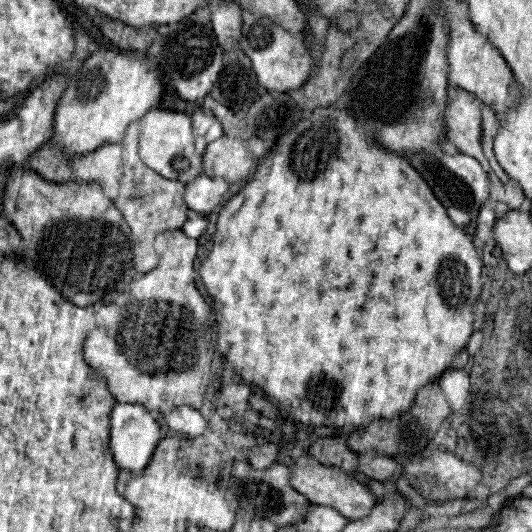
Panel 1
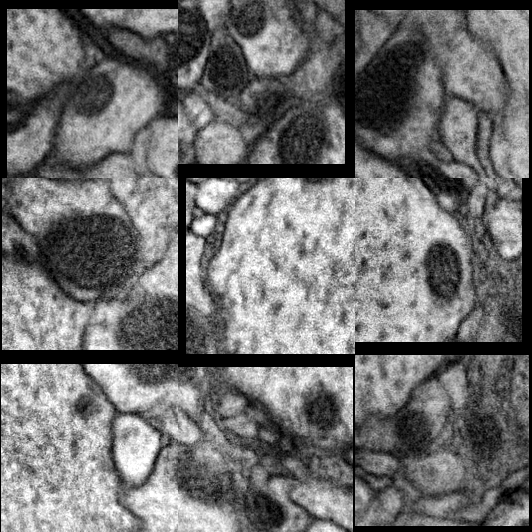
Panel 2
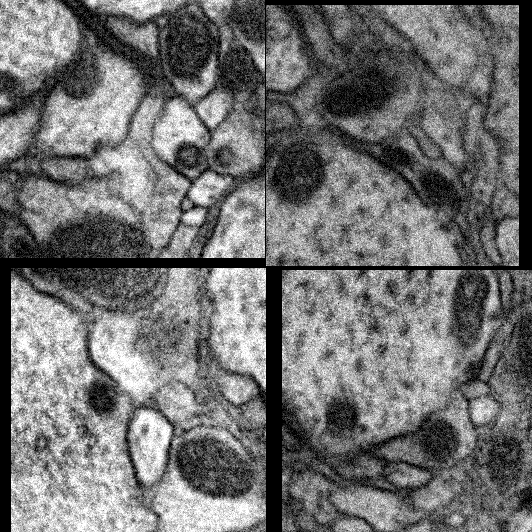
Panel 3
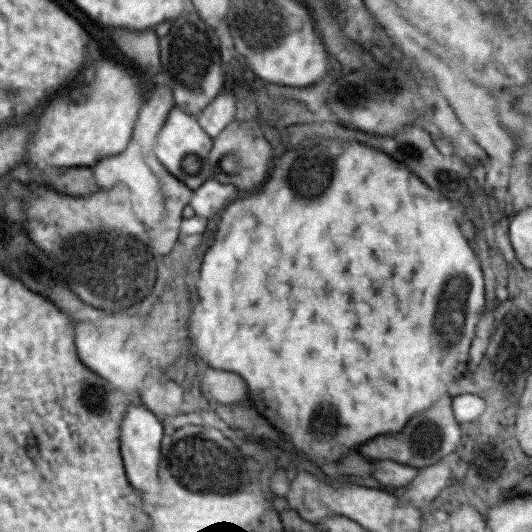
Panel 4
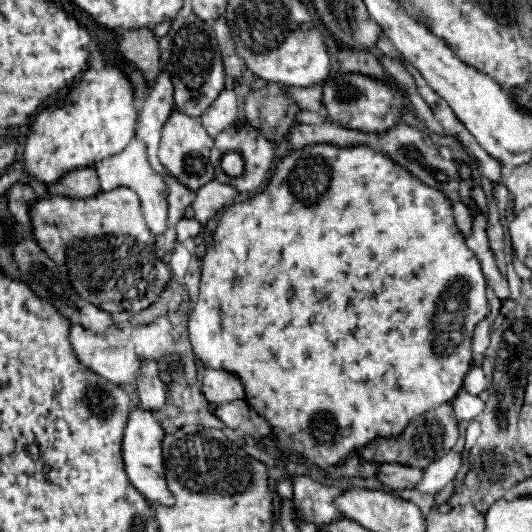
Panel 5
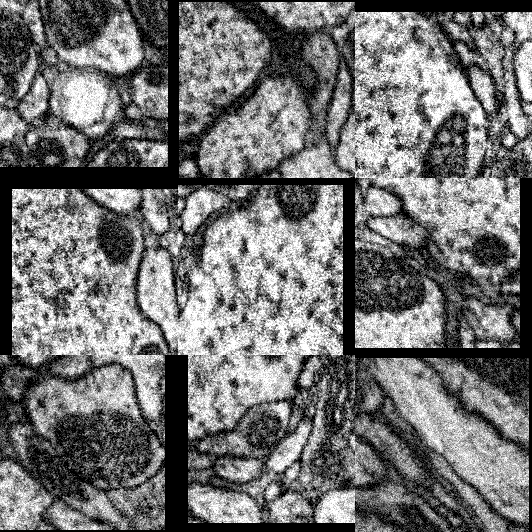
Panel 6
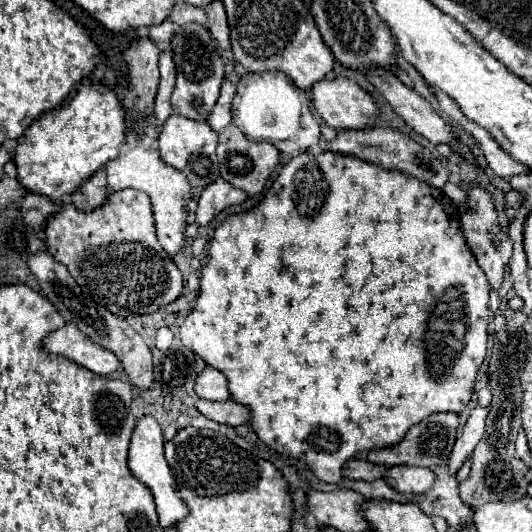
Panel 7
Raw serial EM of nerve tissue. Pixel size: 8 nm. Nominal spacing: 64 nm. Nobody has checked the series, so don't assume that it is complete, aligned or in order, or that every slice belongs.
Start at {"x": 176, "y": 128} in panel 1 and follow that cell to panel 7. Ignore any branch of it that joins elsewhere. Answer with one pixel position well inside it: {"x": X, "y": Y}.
{"x": 189, "y": 146}

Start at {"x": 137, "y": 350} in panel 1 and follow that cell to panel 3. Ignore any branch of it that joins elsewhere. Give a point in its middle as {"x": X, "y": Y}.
{"x": 143, "y": 350}

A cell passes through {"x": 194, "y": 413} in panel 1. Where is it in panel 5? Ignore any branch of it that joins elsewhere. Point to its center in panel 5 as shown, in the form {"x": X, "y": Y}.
{"x": 153, "y": 394}

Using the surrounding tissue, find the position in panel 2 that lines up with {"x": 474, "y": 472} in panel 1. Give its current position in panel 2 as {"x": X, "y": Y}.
{"x": 470, "y": 466}

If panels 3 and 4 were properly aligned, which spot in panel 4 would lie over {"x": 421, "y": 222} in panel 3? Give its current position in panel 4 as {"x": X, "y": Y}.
{"x": 434, "y": 217}

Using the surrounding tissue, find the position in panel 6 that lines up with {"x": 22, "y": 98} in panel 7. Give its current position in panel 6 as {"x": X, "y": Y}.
{"x": 200, "y": 99}

